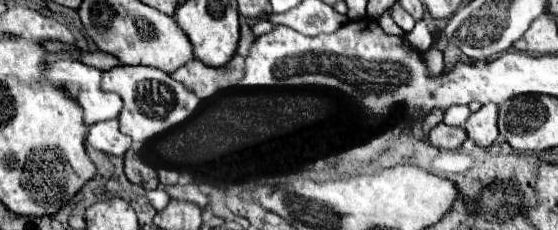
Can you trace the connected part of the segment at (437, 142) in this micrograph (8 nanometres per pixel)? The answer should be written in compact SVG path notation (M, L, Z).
M437 124L431 132L429 132L429 140L433 146L437 148L449 148L455 150L459 148L467 138L467 132L463 128L455 128L455 126L447 126L447 124Z

